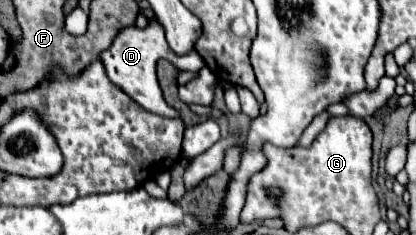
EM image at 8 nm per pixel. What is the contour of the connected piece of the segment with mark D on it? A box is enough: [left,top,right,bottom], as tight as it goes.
[101,20,181,118]

